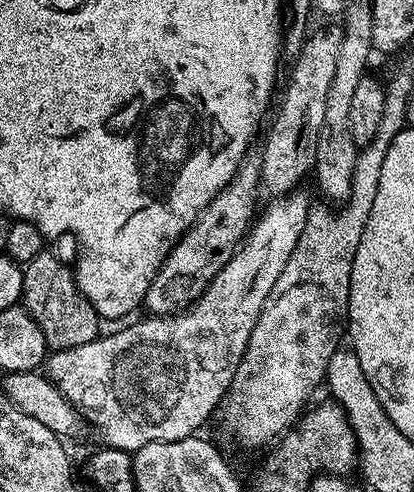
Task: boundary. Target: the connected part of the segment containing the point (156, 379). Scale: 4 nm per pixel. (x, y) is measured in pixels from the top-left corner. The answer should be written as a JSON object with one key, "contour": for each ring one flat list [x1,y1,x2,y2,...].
{"contour":[[291,191,286,196,281,196,278,200,270,200,264,205,264,208,266,207,265,213,263,213,263,208,263,211,256,217,250,227,245,239,241,241,241,247,238,248,236,254,229,259,227,266,223,266,223,270,219,270,219,274,215,274,215,278,207,286,205,293,190,308,177,313,176,316,149,314,144,317,146,320,134,319,129,322,134,322,134,324,129,324,126,328,111,333,110,336,105,336,106,334,98,335,97,339,85,343,84,346,75,346,71,350,59,350,48,357,47,375,49,379,85,415,85,419,91,425,92,431,94,428,101,435,102,441,100,443,102,445,118,448,132,454,139,451,143,446,147,446,147,442,175,442,202,431,201,427,208,422,209,415,217,408,217,403,220,400,222,403,228,397,233,387,235,374,239,370,242,360,245,359,245,351,249,345,251,330,255,330,255,322,259,322,259,314,263,314,263,306,267,302,271,290,275,290,275,282,279,282,279,274,283,274,283,266,287,266,287,258,291,258,291,250,295,250,295,242,299,242,299,234,303,234,303,226,307,222,307,214,311,207,311,199,309,200,307,193,301,191]]}

